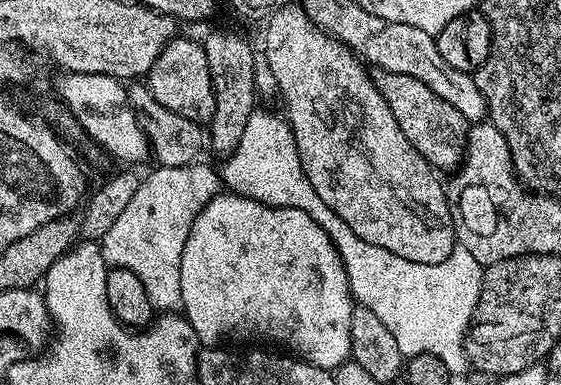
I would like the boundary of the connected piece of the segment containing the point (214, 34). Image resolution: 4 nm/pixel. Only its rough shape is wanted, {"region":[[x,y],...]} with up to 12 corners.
{"region":[[200,25],[215,108],[209,146],[234,152],[257,108],[255,54]]}

